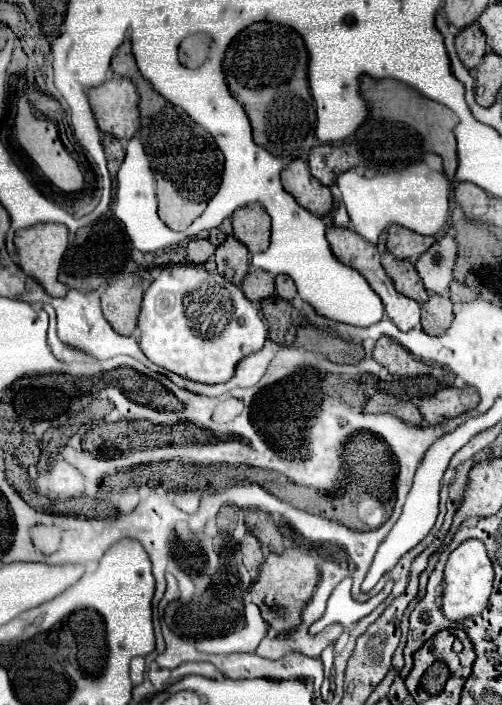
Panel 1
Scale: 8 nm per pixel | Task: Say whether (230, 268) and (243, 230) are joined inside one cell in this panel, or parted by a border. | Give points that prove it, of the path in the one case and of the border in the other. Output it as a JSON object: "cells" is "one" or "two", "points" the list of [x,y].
{"cells":"two","points":[[233,235],[236,239],[238,239],[238,241],[240,241],[240,243],[243,243],[248,248],[248,251],[251,253],[251,256]]}

